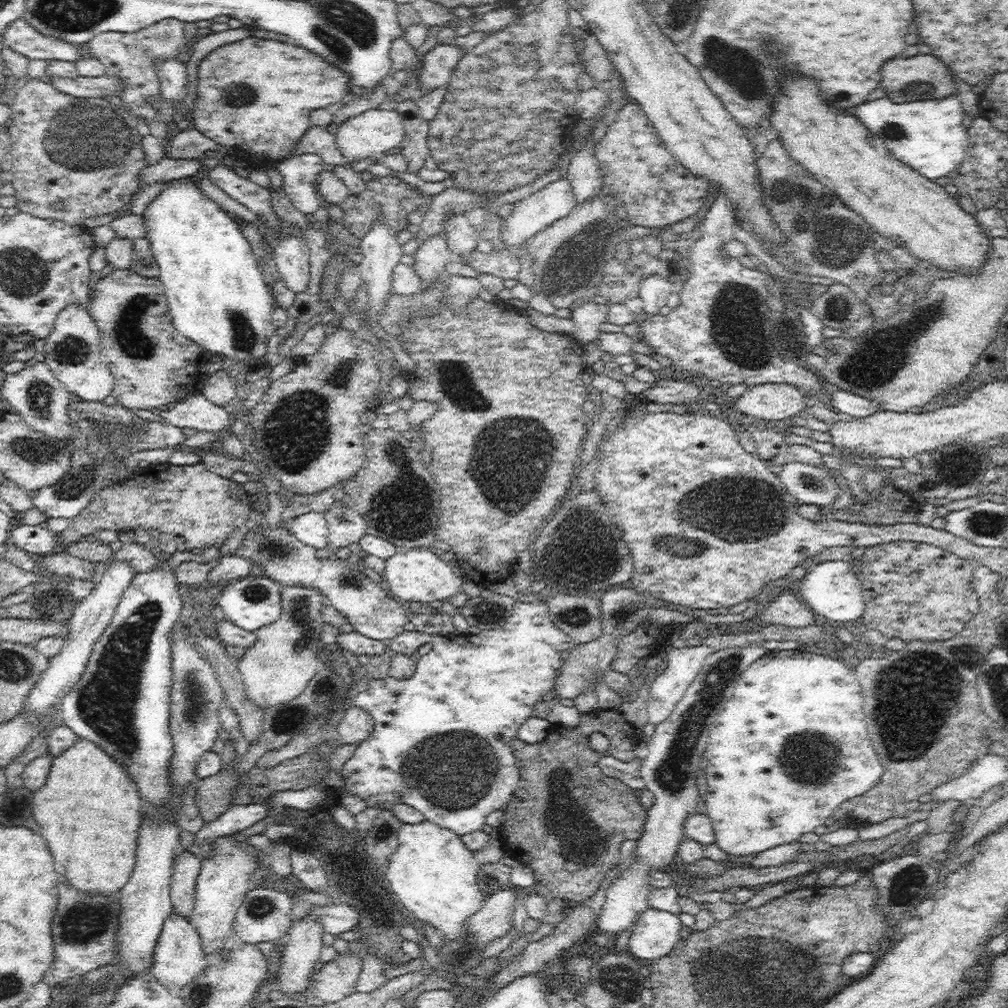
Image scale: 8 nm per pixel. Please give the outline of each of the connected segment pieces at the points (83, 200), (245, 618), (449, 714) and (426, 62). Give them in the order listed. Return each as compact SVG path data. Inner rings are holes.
M45 78L23 81L13 90L14 99L10 106L12 118L7 128L8 139L11 142L12 168L14 172L14 188L16 188L17 208L25 213L42 219L56 219L71 225L80 225L85 218L112 214L130 206L132 199L141 189L139 187L140 173L146 167L146 155L142 149L141 138L138 131L137 119L127 108L110 104L105 98L79 98L59 92L49 80Z
M266 576L244 577L222 592L218 604L226 614L226 618L252 635L254 630L272 624L280 618L282 611L281 588L276 581L272 581Z
M538 595L527 600L516 601L513 605L512 613L508 615L504 626L494 630L481 630L479 634L454 634L452 632L446 636L434 636L418 632L414 629L413 631L404 631L402 634L389 639L387 641L388 647L390 650L395 650L396 653L412 655L422 644L425 647L428 644L431 650L420 657L417 662L415 674L410 679L398 680L389 675L386 678L382 678L382 680L373 679L366 690L350 694L348 697L348 705L364 709L372 715L373 730L366 740L359 743L353 756L340 769L340 773L344 777L344 789L348 789L352 795L358 795L360 799L364 799L364 803L368 807L375 807L376 804L383 802L408 804L412 808L416 808L416 811L422 812L425 820L451 830L460 836L480 830L486 824L486 818L490 813L496 810L506 810L507 804L513 797L519 783L519 770L515 768L515 756L511 747L512 739L516 738L522 724L532 717L536 703L542 701L544 695L548 694L550 689L555 686L558 671L562 667L562 664L569 658L570 650L572 650L574 644L568 634L564 633L562 629L558 628L552 622L550 615L548 615L547 605L543 602L544 600L543 596Z
M438 44L434 46L421 60L418 70L418 88L434 90L448 86L452 72L464 53L459 46L452 44Z

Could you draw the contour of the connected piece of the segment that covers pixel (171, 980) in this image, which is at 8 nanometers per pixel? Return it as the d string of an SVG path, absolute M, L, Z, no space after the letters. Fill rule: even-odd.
M172 911L165 920L154 948L152 966L147 969L148 977L156 978L164 986L176 984L183 987L192 982L207 967L207 954L201 943L198 931L188 918Z

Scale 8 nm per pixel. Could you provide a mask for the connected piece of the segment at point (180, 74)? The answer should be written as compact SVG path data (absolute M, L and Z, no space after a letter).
M166 60L155 64L157 76L160 82L161 95L172 105L178 106L188 94L188 72L186 63Z

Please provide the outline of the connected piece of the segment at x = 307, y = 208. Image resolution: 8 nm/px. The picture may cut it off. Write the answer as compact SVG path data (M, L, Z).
M298 154L280 159L274 168L284 177L282 191L290 198L299 212L314 213L320 202L316 191L318 174L322 172L322 157L317 154Z

